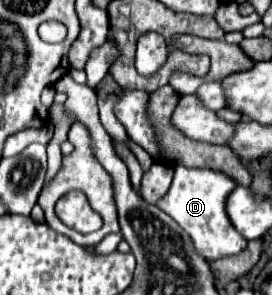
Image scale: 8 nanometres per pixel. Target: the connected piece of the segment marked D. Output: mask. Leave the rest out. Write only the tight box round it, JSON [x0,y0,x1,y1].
[157,167,248,261]

